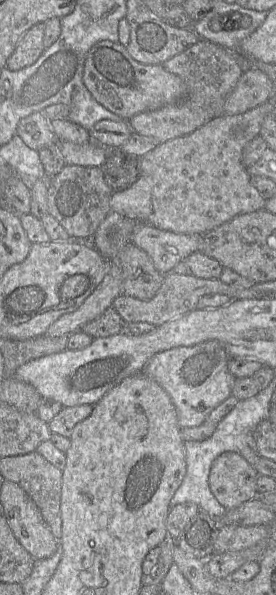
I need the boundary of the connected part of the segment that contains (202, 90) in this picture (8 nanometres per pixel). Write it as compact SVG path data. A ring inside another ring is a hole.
M200 39L194 45L164 62L162 66L183 80L188 88L187 98L157 110L136 114L128 120L133 133L153 137L160 144L186 136L211 120L223 116L224 101L244 73L230 50L205 39Z

